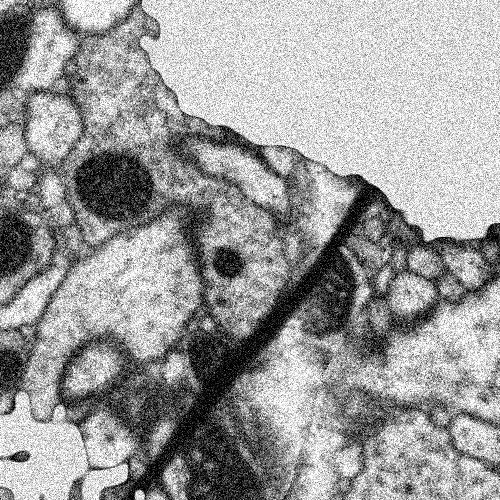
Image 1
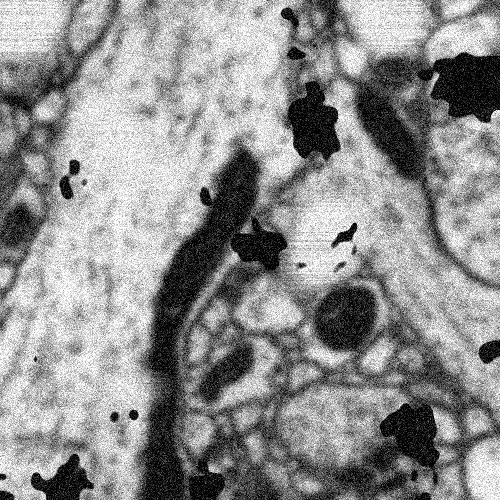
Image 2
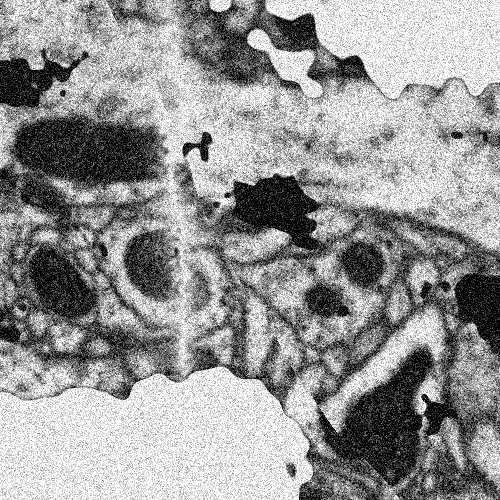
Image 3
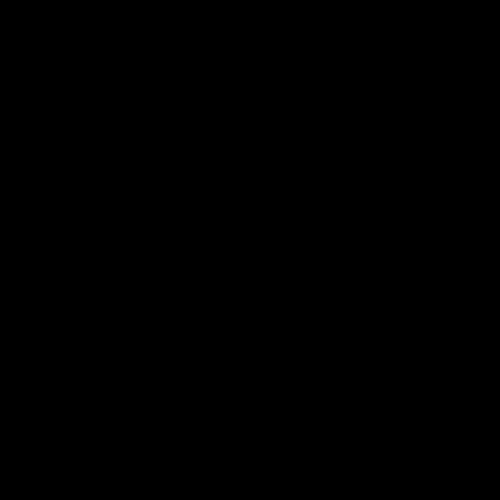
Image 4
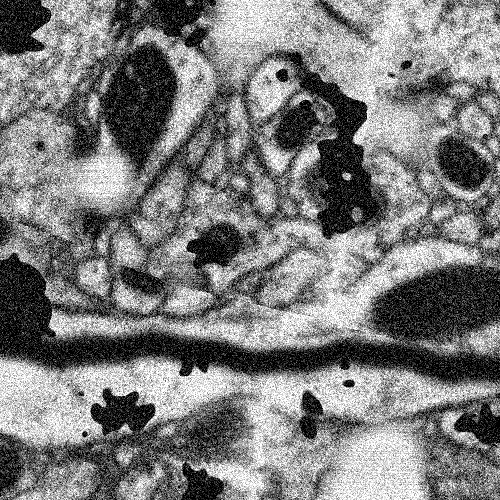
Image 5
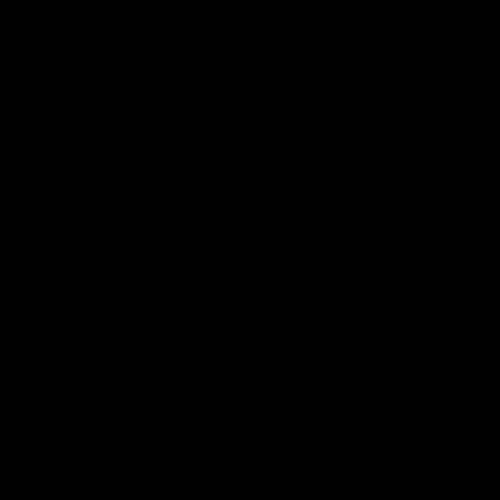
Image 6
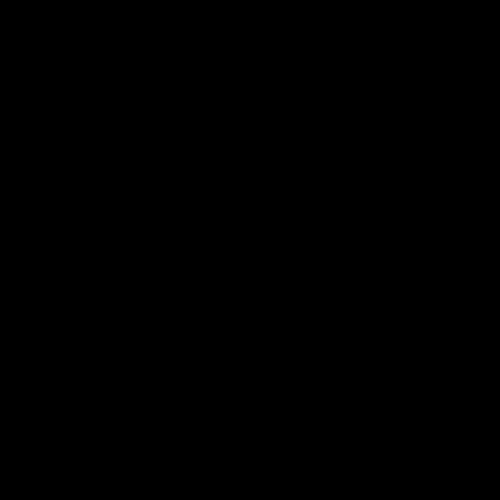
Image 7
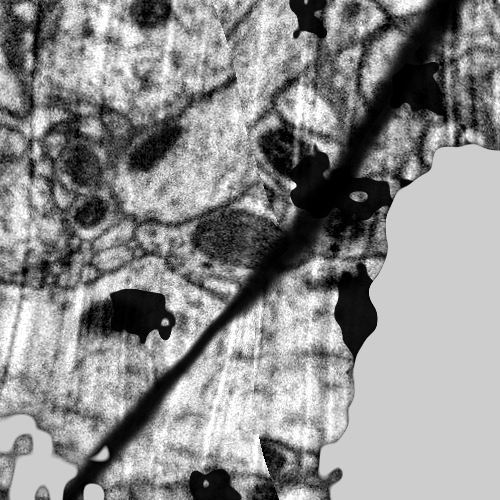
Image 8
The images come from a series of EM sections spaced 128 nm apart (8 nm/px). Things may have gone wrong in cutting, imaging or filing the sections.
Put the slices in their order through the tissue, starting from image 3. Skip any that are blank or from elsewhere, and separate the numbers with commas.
3, 5, 8, 2, 1

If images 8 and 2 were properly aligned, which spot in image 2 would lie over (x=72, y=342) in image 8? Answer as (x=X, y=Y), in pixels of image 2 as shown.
(x=236, y=19)

